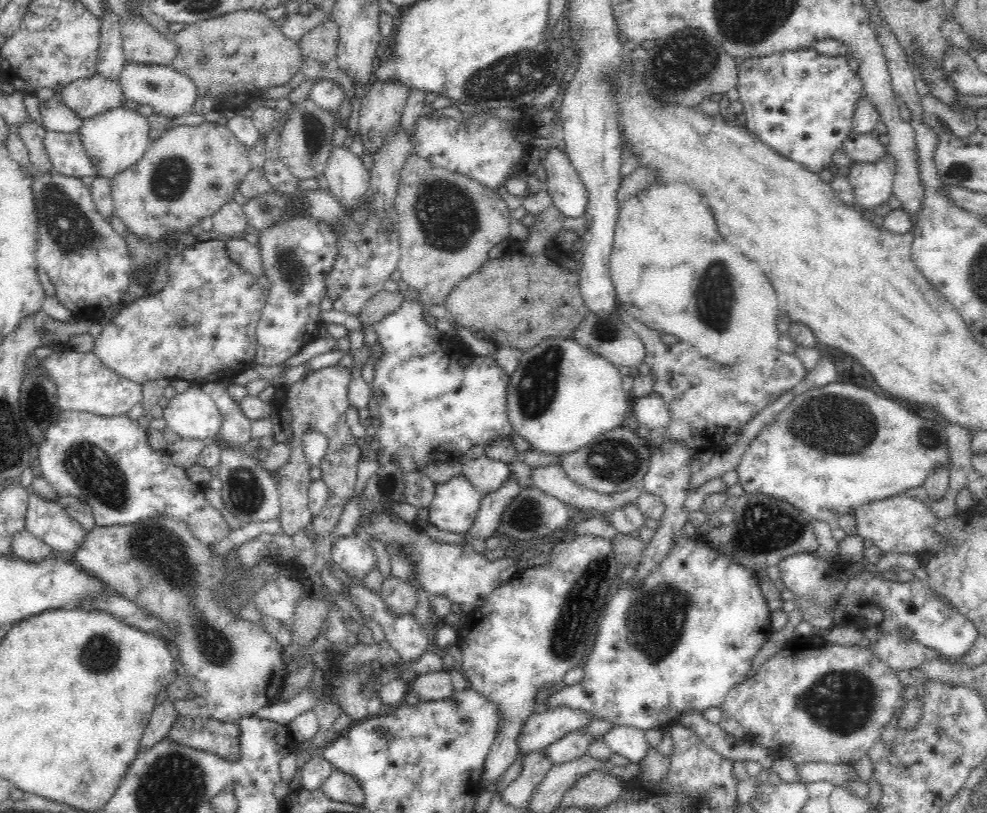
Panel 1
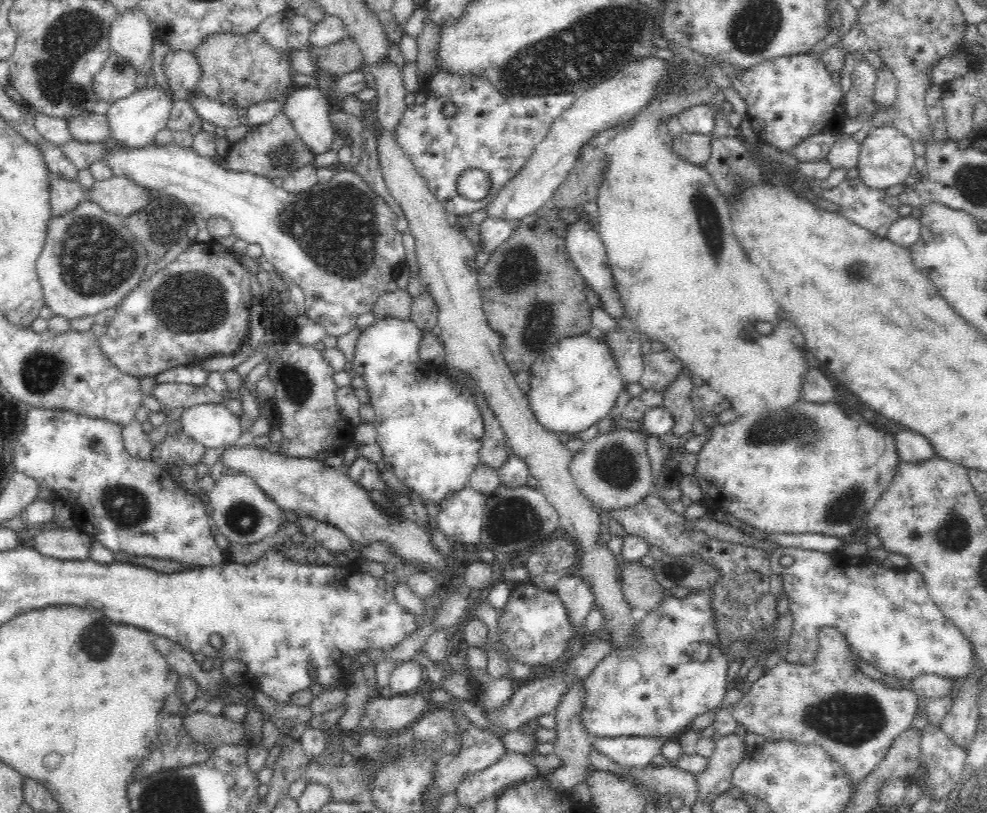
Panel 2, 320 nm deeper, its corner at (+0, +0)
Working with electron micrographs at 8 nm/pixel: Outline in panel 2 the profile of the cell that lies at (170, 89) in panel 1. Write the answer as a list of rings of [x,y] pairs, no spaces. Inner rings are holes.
[[[139,8],[118,14],[109,32],[111,51],[129,60],[139,74],[151,74],[152,44],[157,33],[150,28],[148,15]]]

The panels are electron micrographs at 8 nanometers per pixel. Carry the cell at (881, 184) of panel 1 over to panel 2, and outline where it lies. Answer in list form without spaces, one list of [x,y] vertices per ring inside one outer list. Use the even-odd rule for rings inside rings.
[[[893,123],[884,124],[880,127],[871,126],[866,133],[863,142],[860,143],[858,152],[858,172],[862,182],[876,190],[886,189],[895,184],[902,184],[910,176],[914,168],[915,155],[912,151],[912,140]]]

